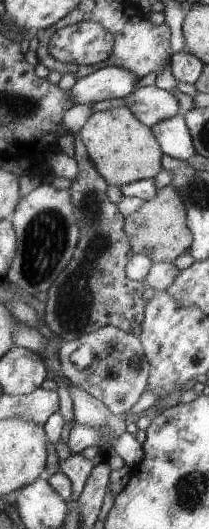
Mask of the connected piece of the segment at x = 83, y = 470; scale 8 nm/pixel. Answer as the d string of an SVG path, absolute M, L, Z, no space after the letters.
M81 454L71 455L65 460L59 459L57 468L66 475L72 483L72 498L78 500L85 489L87 480L91 476L91 472L99 462L103 461L103 455L94 457L92 460L87 460Z

